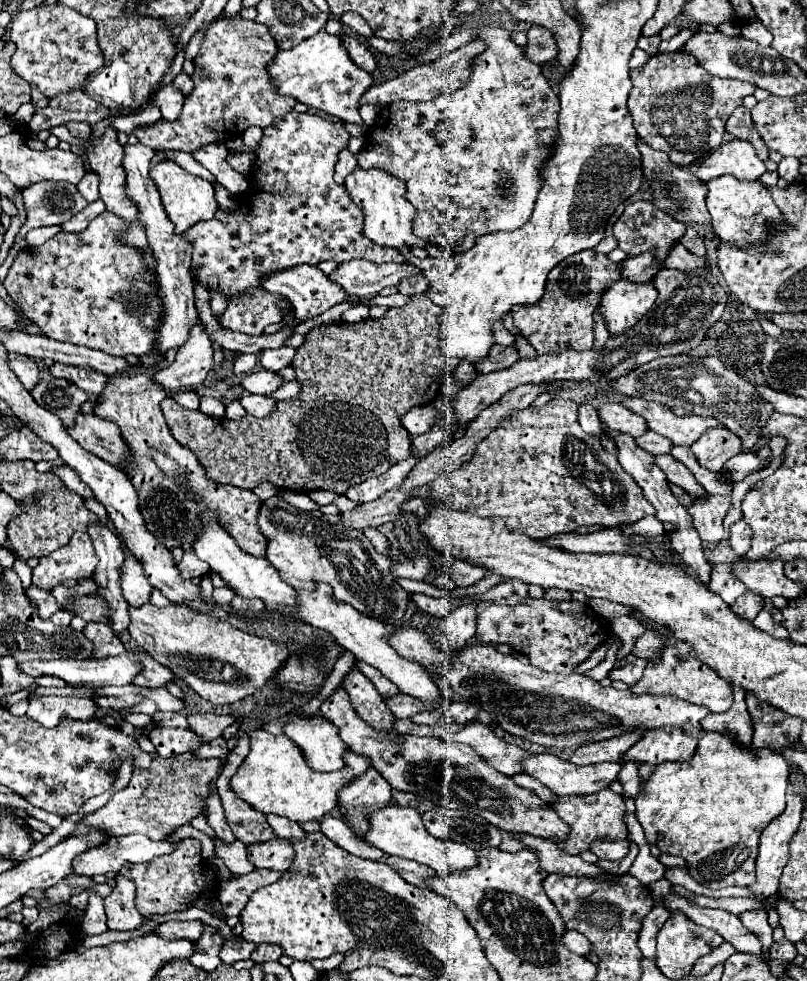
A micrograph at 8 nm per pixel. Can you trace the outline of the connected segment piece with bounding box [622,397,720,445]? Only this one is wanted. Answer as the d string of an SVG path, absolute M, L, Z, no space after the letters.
M626 397L622 401L624 407L638 413L652 431L668 437L674 445L692 445L700 431L706 431L710 427L718 427L720 423L712 417L698 417L698 415L686 415L676 417L668 407L644 399L630 399Z

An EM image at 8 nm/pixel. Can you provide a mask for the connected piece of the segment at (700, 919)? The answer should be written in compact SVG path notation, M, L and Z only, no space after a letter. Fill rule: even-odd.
M680 895L666 897L664 899L664 905L668 907L668 911L682 911L694 923L704 925L708 929L714 929L736 951L750 953L750 955L756 955L756 957L766 957L766 959L770 957L764 951L760 939L742 925L742 921L738 919L738 915L732 915L728 911L722 911L722 909L706 909L706 907L700 907L696 903L686 901L686 897L680 897Z

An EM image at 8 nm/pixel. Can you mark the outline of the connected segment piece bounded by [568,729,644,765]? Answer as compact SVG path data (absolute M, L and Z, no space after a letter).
M634 729L634 733L622 733L622 737L612 737L606 741L582 745L580 749L576 749L572 753L572 757L568 761L576 763L576 765L620 761L622 755L626 753L626 749L630 749L630 745L634 745L634 741L638 741L638 737L642 737L642 733L644 733L642 729Z

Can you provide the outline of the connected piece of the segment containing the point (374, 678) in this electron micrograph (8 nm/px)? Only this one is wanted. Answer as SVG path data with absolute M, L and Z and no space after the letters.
M356 661L358 669L374 683L374 687L378 689L380 695L396 695L398 687L394 687L394 683L390 683L382 673L378 673L378 669L374 669L372 665L366 665L364 661Z

